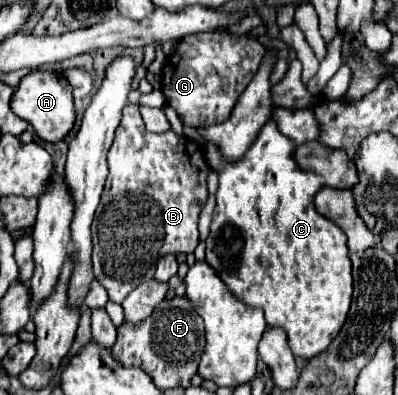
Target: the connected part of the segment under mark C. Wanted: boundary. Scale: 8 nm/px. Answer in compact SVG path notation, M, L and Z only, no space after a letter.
M270 118L260 134L256 136L256 140L252 142L252 146L248 148L248 152L234 162L226 162L220 170L220 186L216 192L216 210L214 210L214 220L212 220L212 228L210 228L210 236L206 238L206 262L218 272L218 276L222 278L222 282L246 304L250 306L262 306L264 314L266 314L266 322L268 326L282 326L288 334L288 344L294 352L294 356L302 356L302 358L314 358L318 354L322 354L330 342L336 338L338 330L342 328L348 308L350 308L350 298L352 298L352 274L350 274L350 258L348 258L348 246L346 246L346 234L326 216L318 214L316 206L314 206L314 196L318 194L318 190L324 186L322 178L314 172L306 172L302 170L296 162L294 162L294 142L290 138L286 138L284 134L280 134L276 122Z

